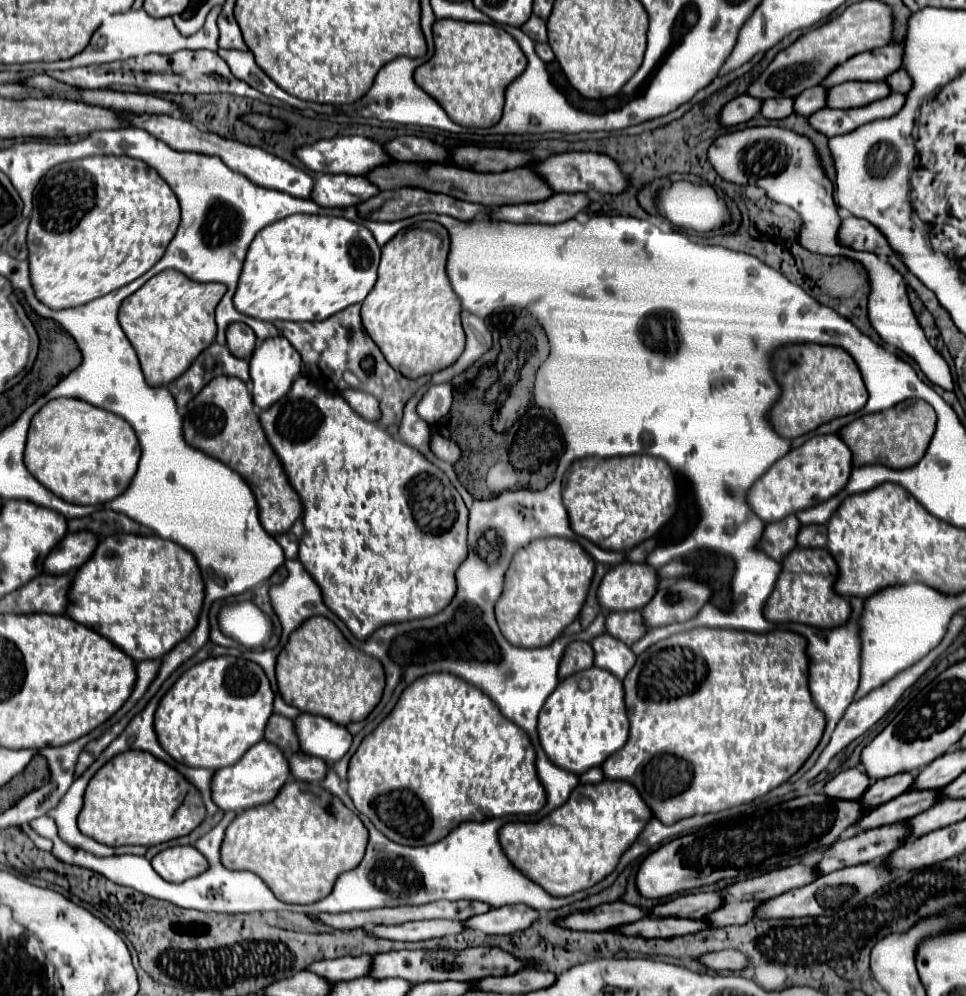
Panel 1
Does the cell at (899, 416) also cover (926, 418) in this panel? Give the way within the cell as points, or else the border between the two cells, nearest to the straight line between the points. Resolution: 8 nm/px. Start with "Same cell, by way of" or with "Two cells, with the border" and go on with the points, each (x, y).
Same cell, by way of (913, 420)

